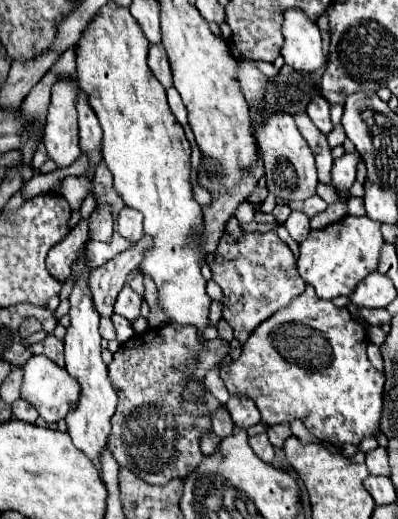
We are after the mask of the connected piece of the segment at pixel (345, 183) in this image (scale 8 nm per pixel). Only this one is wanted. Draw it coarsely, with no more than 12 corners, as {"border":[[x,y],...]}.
{"border":[[346,153],[334,161],[332,183],[350,189],[356,181],[360,153]]}

